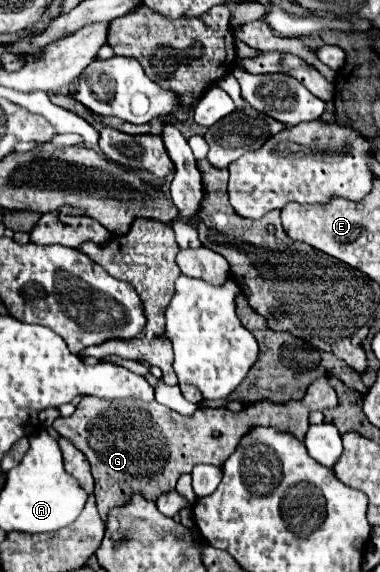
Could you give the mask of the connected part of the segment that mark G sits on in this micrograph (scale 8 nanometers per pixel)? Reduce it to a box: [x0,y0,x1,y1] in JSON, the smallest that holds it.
[53,376,337,522]

